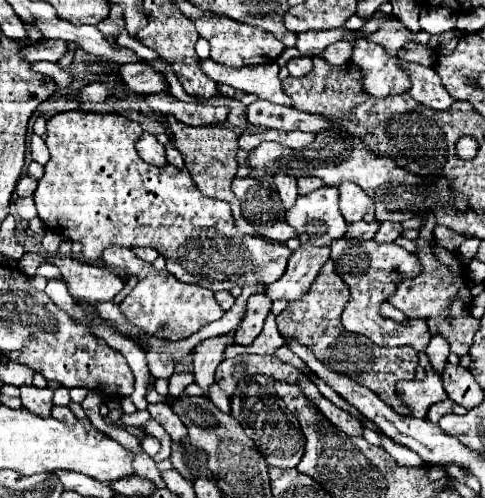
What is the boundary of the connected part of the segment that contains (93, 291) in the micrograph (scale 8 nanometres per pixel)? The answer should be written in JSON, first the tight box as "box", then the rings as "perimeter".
{"box":[50,258,124,304],"perimeter":[[[50,258],[62,272],[68,292],[76,300],[86,300],[90,304],[112,300],[124,286],[122,278],[104,268],[96,268],[72,258]]]}

